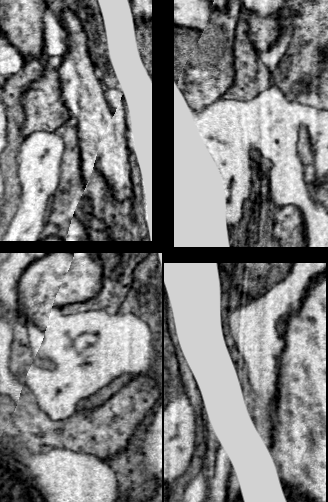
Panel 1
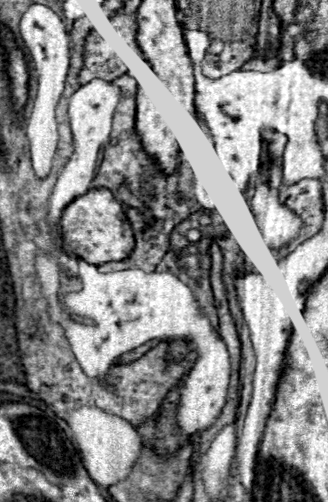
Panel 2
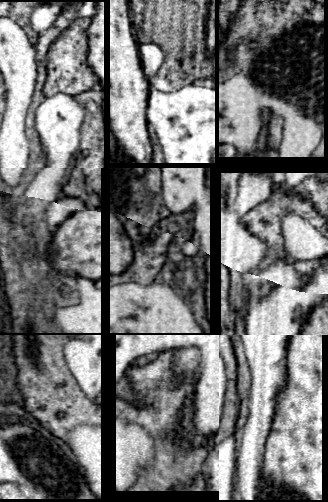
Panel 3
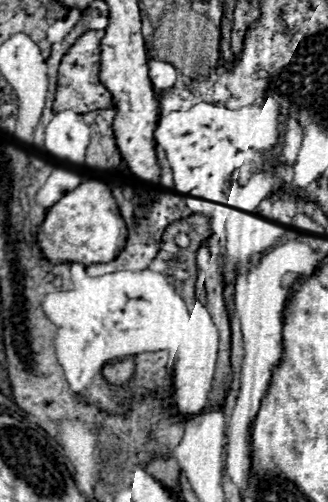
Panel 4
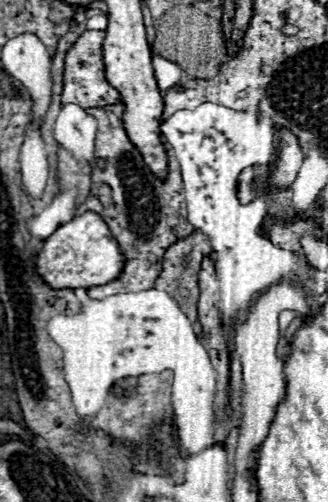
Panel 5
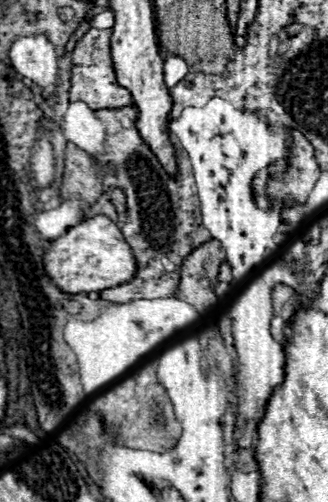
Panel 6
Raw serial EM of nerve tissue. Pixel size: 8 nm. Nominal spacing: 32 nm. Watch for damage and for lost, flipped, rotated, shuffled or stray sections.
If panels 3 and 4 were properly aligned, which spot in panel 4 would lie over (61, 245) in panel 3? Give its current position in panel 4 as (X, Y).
(55, 226)

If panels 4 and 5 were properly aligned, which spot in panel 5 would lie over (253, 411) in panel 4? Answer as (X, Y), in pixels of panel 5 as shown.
(255, 447)

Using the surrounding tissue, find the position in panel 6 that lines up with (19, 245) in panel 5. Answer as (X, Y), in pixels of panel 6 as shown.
(28, 243)

